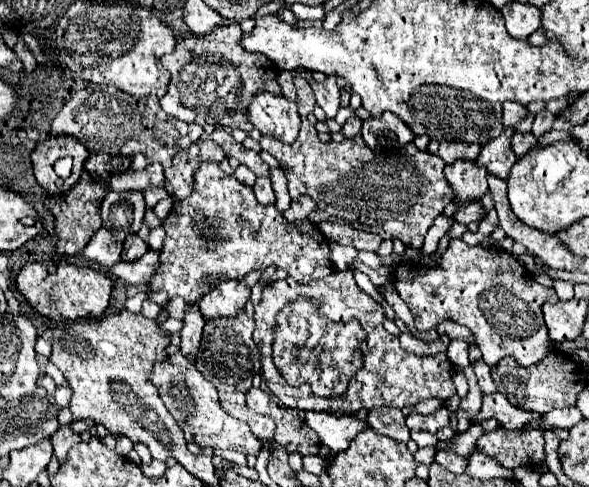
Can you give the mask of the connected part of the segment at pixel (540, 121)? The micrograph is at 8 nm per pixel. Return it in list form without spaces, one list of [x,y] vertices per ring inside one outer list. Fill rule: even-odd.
[[[547,109],[539,111],[539,113],[535,115],[535,121],[533,121],[533,135],[541,137],[543,133],[547,133],[547,131],[551,129],[553,121],[555,121],[555,115],[553,115],[551,111],[547,111]]]

